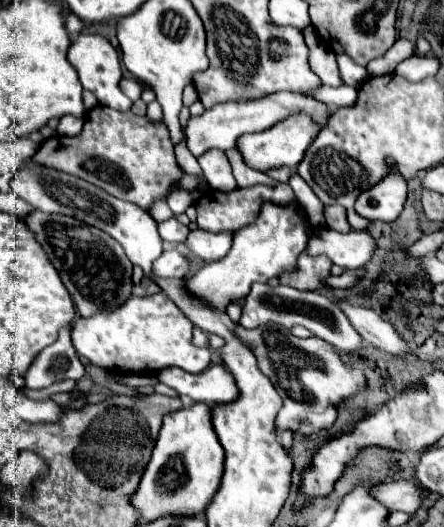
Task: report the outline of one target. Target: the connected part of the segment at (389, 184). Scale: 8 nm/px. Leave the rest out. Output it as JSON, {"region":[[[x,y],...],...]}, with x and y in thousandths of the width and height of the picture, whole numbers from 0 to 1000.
{"region":[[[878,328],[878,336],[860,340],[860,347],[820,362],[806,374],[797,397],[811,412],[833,419],[887,419],[914,381],[914,343],[896,336],[896,328]]]}

